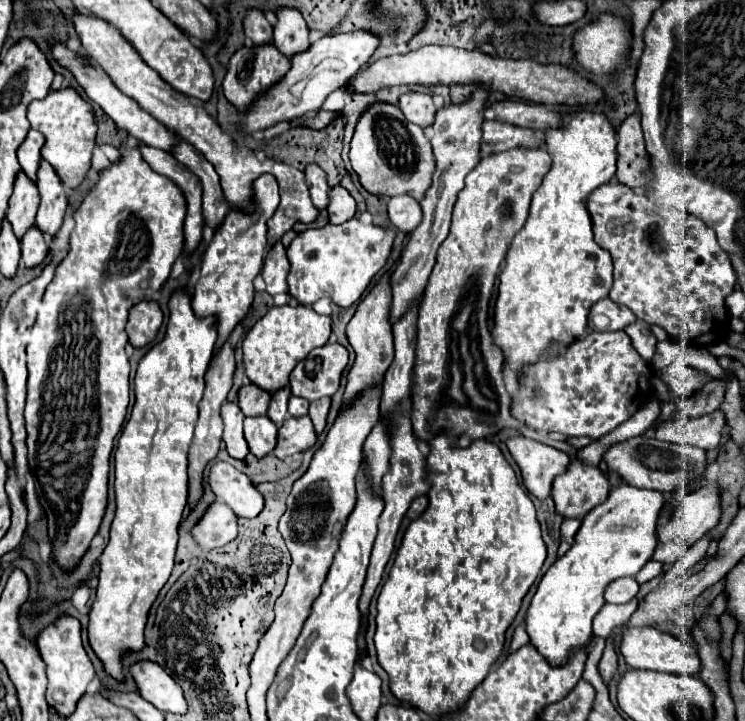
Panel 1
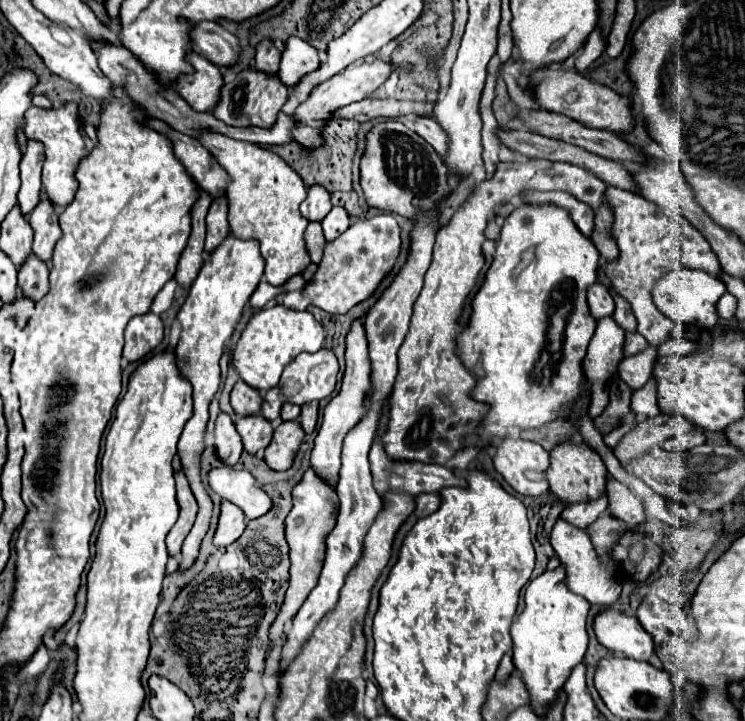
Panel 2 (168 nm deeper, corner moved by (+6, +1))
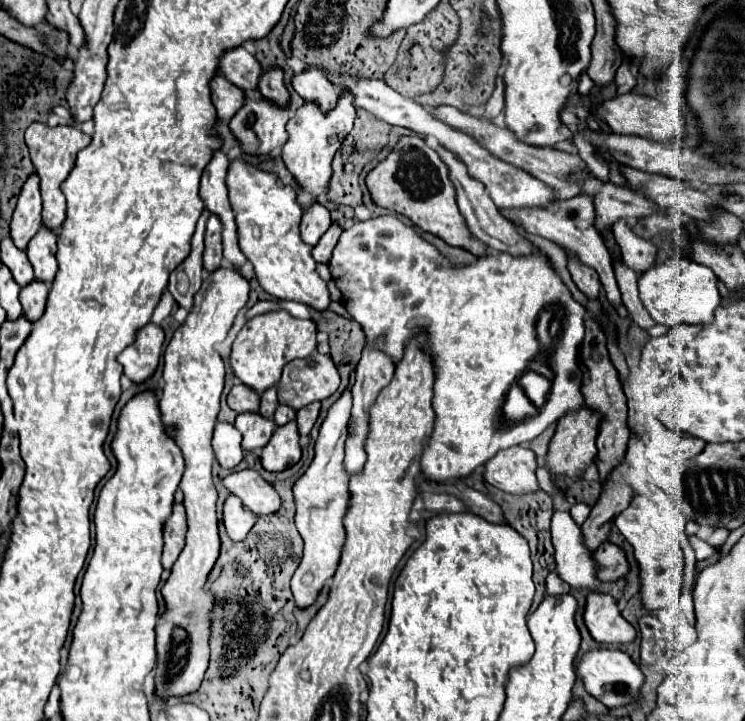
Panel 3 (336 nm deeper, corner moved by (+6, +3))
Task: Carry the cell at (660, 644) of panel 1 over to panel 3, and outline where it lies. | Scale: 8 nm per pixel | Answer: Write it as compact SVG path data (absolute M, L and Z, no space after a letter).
M588 592L584 622L600 644L626 644L636 638L634 626L622 618L618 602L610 594Z

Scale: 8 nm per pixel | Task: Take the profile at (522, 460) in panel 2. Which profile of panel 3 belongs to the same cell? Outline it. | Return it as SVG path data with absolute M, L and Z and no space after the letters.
M522 446L500 450L484 466L484 480L508 494L530 494L538 490L536 454Z

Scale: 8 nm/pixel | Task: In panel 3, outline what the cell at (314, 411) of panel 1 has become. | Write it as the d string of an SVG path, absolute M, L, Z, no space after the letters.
M320 402L308 404L308 408L300 408L300 410L296 412L296 424L298 424L300 436L308 436L308 434L310 434L310 430L312 430L314 424L316 424L318 412L320 412Z

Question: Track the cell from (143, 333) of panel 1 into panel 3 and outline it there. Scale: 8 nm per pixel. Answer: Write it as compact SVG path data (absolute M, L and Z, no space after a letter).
M150 322L142 328L136 342L128 346L124 352L120 352L118 362L122 364L124 374L134 384L146 382L156 372L158 360L162 354L162 344L164 344L162 328Z

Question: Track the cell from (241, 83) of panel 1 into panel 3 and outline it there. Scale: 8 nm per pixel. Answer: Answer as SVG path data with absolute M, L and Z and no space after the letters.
M246 96L246 104L236 112L228 128L244 154L270 154L288 140L288 118L290 114L284 108L268 104L266 100L254 102Z

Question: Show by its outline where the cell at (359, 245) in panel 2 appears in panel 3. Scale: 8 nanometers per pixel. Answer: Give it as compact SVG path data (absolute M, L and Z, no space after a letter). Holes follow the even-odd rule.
M386 214L386 216L370 218L366 222L354 222L350 228L342 230L342 236L334 248L330 272L336 286L342 292L344 306L364 330L366 336L364 346L370 346L376 338L384 338L380 350L388 354L394 364L398 364L404 356L406 342L414 338L412 332L424 328L428 334L424 342L424 350L432 356L432 364L434 364L436 378L434 378L432 408L436 420L420 460L420 476L424 482L448 484L454 478L466 478L478 466L486 464L492 456L496 456L496 452L534 440L560 416L584 406L584 396L580 392L580 366L576 356L578 356L578 346L584 338L586 308L572 298L562 278L546 262L544 256L532 254L532 256L514 258L510 254L496 252L476 260L474 264L454 266L430 242L426 242L412 226L406 226L396 216ZM542 312L550 312L552 316L556 316L556 320L562 320L560 322L562 334L548 352L548 364L554 372L552 386L538 416L526 418L520 424L512 424L504 428L498 424L502 416L504 398L510 386L524 374L530 360L534 360L534 356L538 356L538 352L542 350L536 336L536 324ZM482 352L490 352L486 362L482 362Z

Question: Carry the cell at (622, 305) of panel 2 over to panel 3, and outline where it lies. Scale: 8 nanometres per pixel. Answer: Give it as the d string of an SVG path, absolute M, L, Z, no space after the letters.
M590 194L584 196L576 196L572 200L564 200L558 204L550 204L550 206L542 206L542 208L500 208L500 214L506 216L506 220L510 220L514 226L522 226L528 234L538 234L542 238L548 238L552 242L556 242L558 246L566 248L568 252L572 252L576 258L580 258L580 262L588 264L590 268L594 268L600 276L600 282L606 290L606 296L610 300L612 306L622 304L620 298L620 290L614 278L614 268L612 268L612 258L604 246L602 236L598 234L594 220L596 220L596 212L594 212L594 202Z

